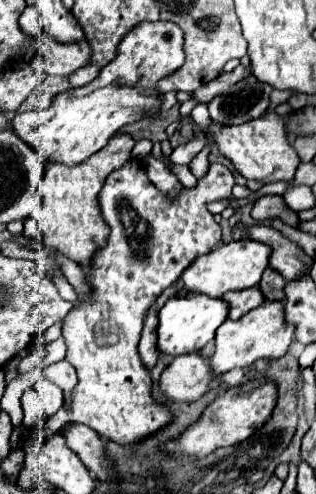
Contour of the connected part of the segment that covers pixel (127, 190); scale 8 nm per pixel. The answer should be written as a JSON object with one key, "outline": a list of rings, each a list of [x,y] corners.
{"outline":[[[129,160],[123,168],[113,170],[105,178],[105,184],[97,198],[103,220],[107,222],[111,232],[107,236],[107,244],[91,256],[91,262],[87,266],[85,282],[89,286],[89,294],[83,300],[75,300],[75,306],[65,316],[61,328],[61,336],[65,338],[67,344],[67,360],[77,370],[79,382],[73,388],[73,394],[69,396],[69,404],[65,402],[53,416],[47,418],[43,426],[43,436],[57,434],[65,422],[73,420],[87,424],[89,428],[95,428],[99,434],[119,444],[133,444],[169,424],[171,420],[169,408],[157,404],[151,398],[151,376],[149,370],[143,368],[141,358],[137,354],[139,336],[143,330],[145,316],[149,308],[157,302],[161,292],[169,288],[173,282],[177,282],[181,272],[197,256],[209,254],[219,244],[221,226],[207,210],[207,202],[213,200],[211,196],[231,194],[231,186],[235,186],[235,176],[227,166],[219,162],[211,162],[207,174],[197,180],[197,186],[181,188],[175,198],[163,194],[149,180],[141,160]]]}

